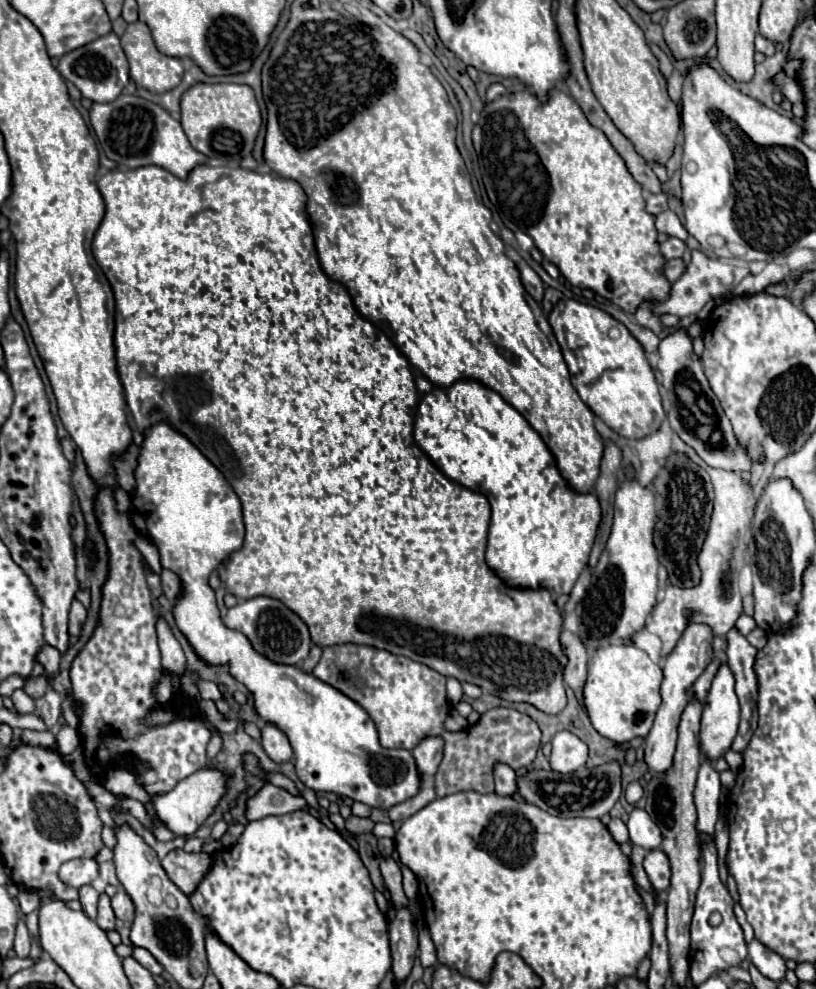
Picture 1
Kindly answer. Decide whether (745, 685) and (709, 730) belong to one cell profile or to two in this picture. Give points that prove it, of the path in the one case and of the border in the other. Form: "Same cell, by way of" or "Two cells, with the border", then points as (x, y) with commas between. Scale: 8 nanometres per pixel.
Two cells, with the border (725, 663), (728, 664), (734, 676), (735, 692), (740, 706), (738, 732), (731, 748)

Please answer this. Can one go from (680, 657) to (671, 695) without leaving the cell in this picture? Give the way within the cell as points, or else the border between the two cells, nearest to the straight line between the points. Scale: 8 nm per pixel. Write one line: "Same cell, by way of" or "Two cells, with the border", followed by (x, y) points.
Same cell, by way of (674, 694)

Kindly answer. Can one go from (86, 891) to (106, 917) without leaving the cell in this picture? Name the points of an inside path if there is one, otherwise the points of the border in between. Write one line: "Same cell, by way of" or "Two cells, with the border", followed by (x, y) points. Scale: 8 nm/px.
Two cells, with the border (95, 920), (97, 917), (99, 893)

